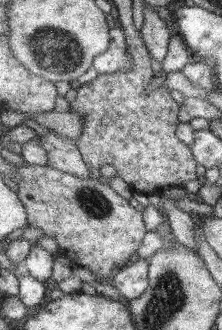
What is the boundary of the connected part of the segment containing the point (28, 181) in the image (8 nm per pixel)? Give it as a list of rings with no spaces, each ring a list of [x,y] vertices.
[[[26,162],[18,166],[19,196],[26,206],[29,225],[53,237],[59,253],[71,262],[88,267],[101,277],[112,277],[117,267],[126,265],[146,237],[142,212],[121,197],[110,184],[84,178],[50,166]]]

